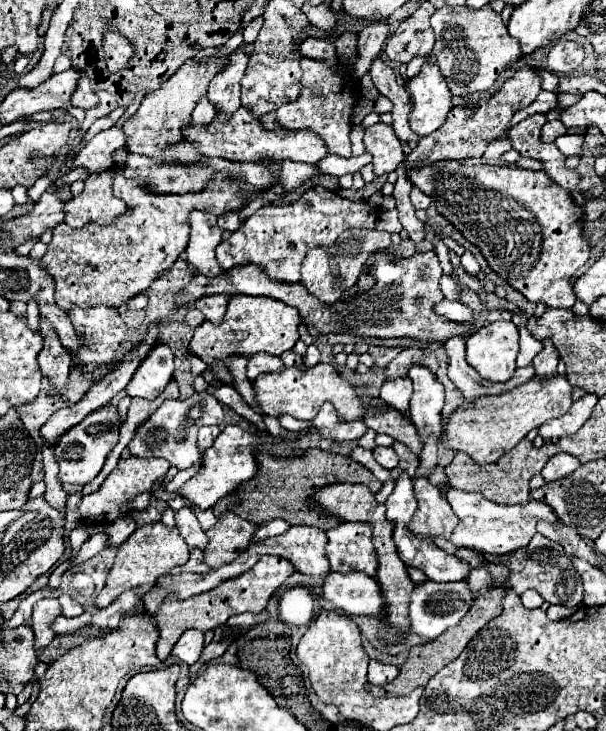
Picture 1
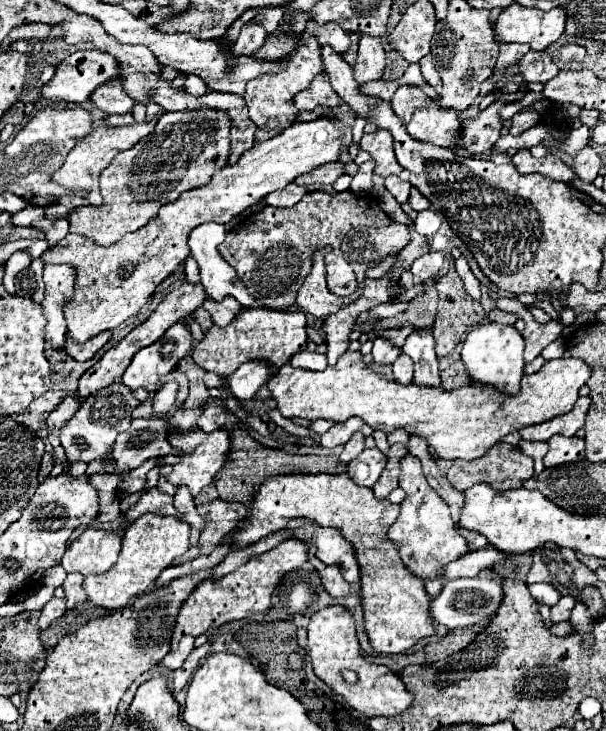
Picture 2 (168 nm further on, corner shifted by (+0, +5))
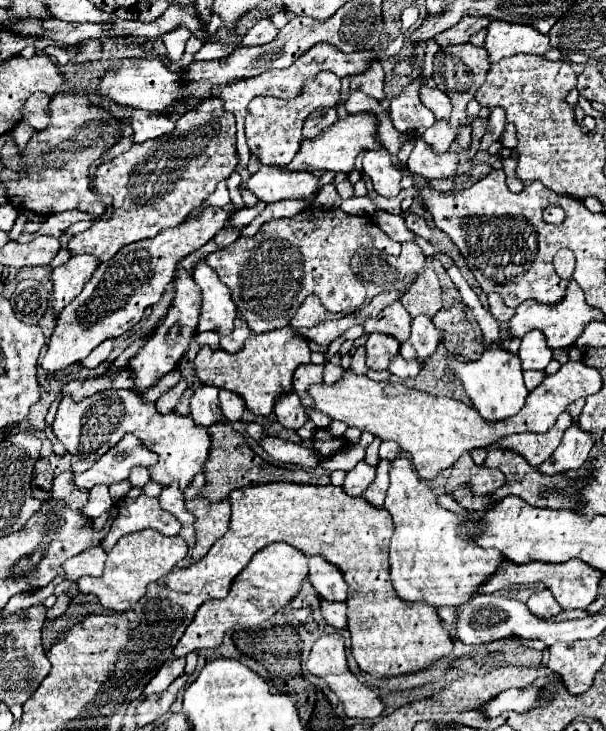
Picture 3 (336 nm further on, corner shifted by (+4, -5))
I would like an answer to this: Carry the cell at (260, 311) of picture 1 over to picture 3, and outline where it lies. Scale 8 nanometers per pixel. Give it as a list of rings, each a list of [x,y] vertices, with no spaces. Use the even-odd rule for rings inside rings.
[[[286,326],[264,334],[252,334],[246,340],[244,350],[240,350],[238,354],[228,354],[224,350],[212,352],[210,348],[202,348],[194,360],[194,368],[196,376],[204,384],[236,392],[246,402],[246,408],[250,412],[254,412],[256,416],[270,416],[276,398],[286,392],[292,392],[294,370],[308,362],[308,342],[302,336],[298,336],[290,326]]]

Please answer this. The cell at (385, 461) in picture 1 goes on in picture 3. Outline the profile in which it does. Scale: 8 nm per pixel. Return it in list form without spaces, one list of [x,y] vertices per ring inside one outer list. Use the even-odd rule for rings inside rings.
[[[362,460],[350,472],[346,472],[346,480],[342,484],[342,490],[348,496],[362,496],[362,492],[372,484],[374,476],[376,476],[376,468]]]

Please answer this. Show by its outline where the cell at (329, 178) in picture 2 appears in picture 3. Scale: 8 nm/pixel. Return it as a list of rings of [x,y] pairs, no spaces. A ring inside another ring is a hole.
[[[262,166],[240,188],[256,194],[260,202],[278,202],[286,198],[306,198],[318,190],[318,178],[310,172],[286,172],[276,166]]]

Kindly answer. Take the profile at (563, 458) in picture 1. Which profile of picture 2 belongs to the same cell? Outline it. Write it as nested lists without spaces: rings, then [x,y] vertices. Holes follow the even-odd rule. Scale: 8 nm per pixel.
[[[554,434],[548,440],[548,454],[544,456],[544,466],[552,468],[566,462],[576,462],[584,458],[584,440],[582,438],[566,438],[560,434]]]

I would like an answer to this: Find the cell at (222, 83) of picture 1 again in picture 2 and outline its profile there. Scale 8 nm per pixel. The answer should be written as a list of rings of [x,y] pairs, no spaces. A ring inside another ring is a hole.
[[[244,24],[240,30],[238,40],[232,44],[230,52],[234,56],[252,56],[254,52],[258,52],[262,48],[262,44],[266,42],[266,30],[258,24]]]

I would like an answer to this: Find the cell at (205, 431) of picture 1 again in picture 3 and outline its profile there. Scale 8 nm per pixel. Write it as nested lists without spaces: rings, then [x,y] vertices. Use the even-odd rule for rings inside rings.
[[[202,384],[198,390],[194,390],[190,398],[190,414],[204,428],[210,428],[214,422],[222,420],[218,404],[218,388]]]

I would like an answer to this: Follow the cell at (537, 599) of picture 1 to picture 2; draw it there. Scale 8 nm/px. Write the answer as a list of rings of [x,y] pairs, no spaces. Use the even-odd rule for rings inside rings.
[[[530,584],[530,594],[538,604],[546,604],[546,606],[554,606],[560,598],[560,592],[554,586],[548,584]]]

